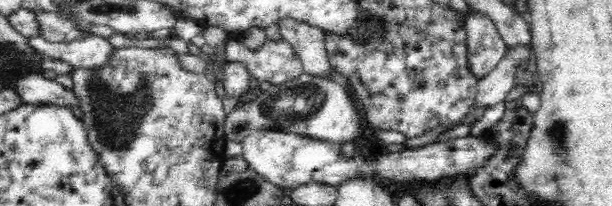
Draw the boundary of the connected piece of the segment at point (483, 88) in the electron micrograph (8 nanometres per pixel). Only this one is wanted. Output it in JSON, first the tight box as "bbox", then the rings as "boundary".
{"bbox":[473,44,534,108],"boundary":[[[531,44],[529,46],[513,46],[509,48],[506,56],[498,63],[485,78],[478,81],[477,96],[473,102],[473,108],[481,106],[495,106],[504,101],[509,90],[515,88],[515,74],[517,67],[529,56],[534,54]]]}

